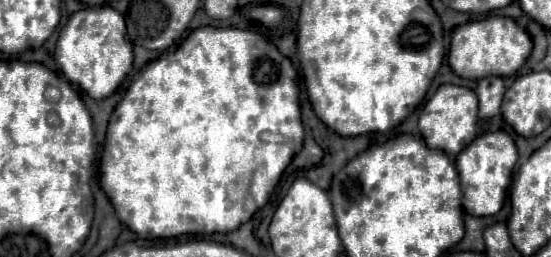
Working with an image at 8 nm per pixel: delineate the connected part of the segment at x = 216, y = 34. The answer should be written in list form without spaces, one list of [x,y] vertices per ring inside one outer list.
[[[233,26],[197,28],[177,46],[175,52],[161,55],[157,60],[147,62],[139,78],[129,86],[121,104],[111,114],[103,156],[101,156],[101,166],[99,166],[101,188],[107,192],[119,220],[141,238],[173,238],[181,234],[231,232],[231,230],[237,230],[241,224],[245,224],[259,208],[263,208],[269,202],[269,196],[275,190],[281,174],[289,166],[291,158],[303,146],[303,124],[301,124],[299,90],[295,84],[295,76],[297,72],[291,60],[285,58],[271,42],[267,42],[257,32],[239,30]]]

